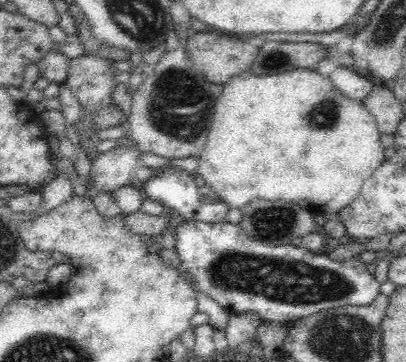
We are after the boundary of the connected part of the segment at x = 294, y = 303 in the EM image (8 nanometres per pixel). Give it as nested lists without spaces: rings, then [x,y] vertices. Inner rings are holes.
[[[192,219],[172,231],[174,250],[180,258],[178,273],[196,291],[196,296],[202,293],[232,314],[256,314],[262,322],[294,324],[322,310],[370,304],[380,293],[381,283],[368,273],[368,264],[359,258],[336,262],[326,253],[313,253],[300,244],[267,245],[248,236],[240,225],[227,221],[209,223]]]

